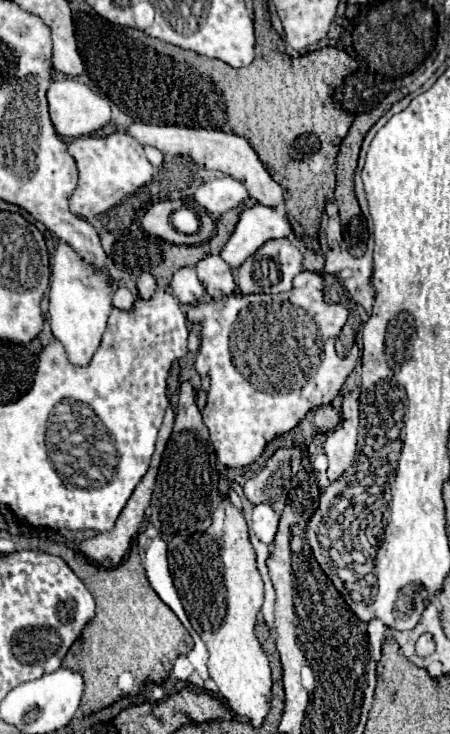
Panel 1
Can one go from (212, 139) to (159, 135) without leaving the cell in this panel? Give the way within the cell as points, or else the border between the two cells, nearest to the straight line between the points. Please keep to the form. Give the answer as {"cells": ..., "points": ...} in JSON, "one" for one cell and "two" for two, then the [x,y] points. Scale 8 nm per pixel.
{"cells":"one","points":[[185,143]]}

